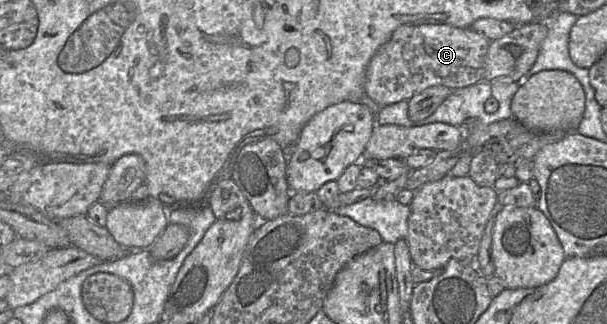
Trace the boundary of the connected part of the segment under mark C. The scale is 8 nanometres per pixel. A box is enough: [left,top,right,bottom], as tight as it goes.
[365,24,490,107]

